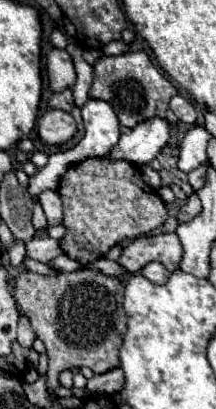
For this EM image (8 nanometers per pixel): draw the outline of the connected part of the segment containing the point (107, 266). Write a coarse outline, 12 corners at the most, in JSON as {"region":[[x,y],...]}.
{"region":[[98,259],[90,267],[112,277],[128,275],[120,263]]}

